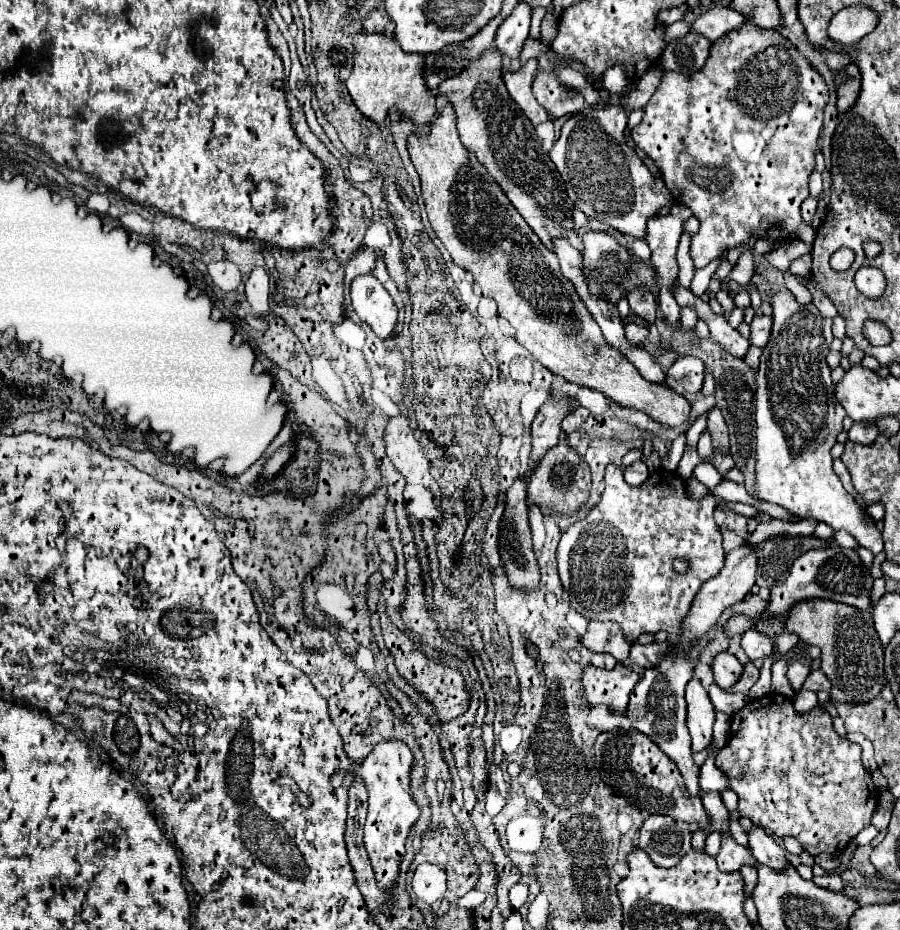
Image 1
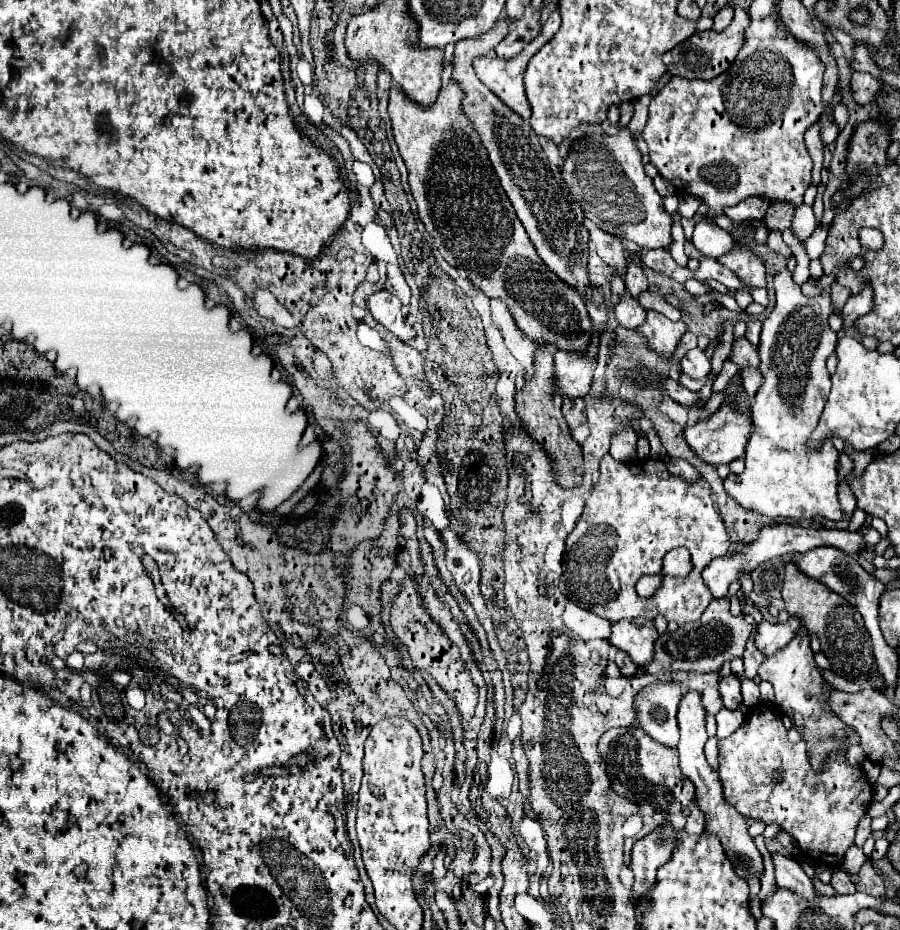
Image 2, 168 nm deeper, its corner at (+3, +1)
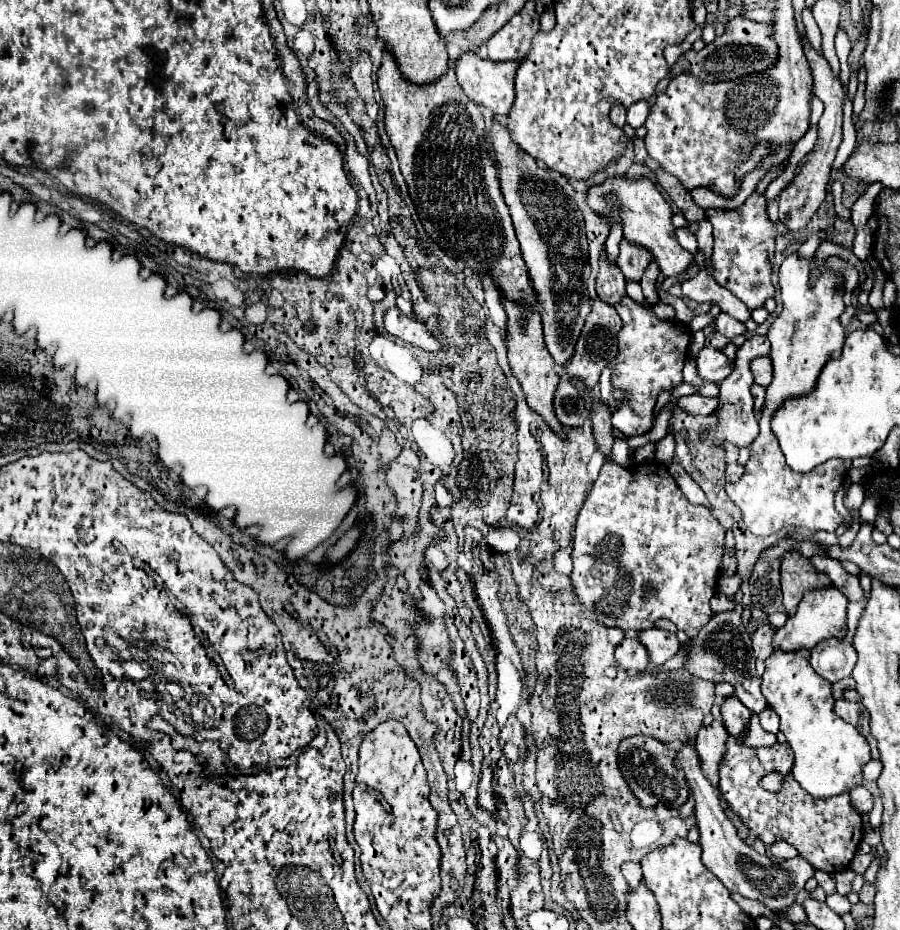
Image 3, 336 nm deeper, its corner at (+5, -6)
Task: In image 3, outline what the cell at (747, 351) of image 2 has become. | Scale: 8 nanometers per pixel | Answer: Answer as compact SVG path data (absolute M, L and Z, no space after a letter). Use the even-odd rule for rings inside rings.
M769 356L755 358L751 362L751 372L755 376L755 384L767 388L771 384L771 374L773 374L773 370L771 370L771 358Z

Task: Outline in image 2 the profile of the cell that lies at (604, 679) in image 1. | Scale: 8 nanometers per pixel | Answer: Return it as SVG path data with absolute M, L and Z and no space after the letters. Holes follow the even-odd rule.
M617 651L617 667L619 667L623 677L633 677L637 673L637 665L621 651Z

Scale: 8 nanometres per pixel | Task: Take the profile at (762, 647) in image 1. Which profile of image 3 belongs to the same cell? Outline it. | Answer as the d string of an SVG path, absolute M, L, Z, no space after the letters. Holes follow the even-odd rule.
M835 586L829 588L817 588L811 590L797 606L797 614L787 618L787 624L777 630L773 636L773 644L781 650L793 652L793 650L811 650L825 638L845 638L847 636L847 604L849 598Z

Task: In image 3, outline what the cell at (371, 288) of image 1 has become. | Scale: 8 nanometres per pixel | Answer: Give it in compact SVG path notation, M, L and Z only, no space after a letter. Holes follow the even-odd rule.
M391 308L385 314L385 330L389 334L401 338L403 342L415 344L427 352L439 352L441 350L441 342L435 338L435 334L429 332L423 322L405 316L399 308Z

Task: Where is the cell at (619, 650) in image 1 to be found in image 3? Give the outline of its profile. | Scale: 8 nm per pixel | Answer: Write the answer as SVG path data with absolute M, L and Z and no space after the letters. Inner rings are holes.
M649 628L649 630L639 632L639 640L645 644L645 648L651 656L651 662L655 666L665 664L681 648L681 642L677 640L675 634L671 634L667 630L659 630L659 628Z

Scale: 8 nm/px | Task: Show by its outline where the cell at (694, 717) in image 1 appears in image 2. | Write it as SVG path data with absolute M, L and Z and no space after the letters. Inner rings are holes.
M687 691L681 699L679 705L679 713L677 713L677 721L679 721L679 729L681 729L681 741L677 745L679 751L679 767L683 771L683 775L687 775L693 785L695 785L695 801L701 807L701 811L705 813L705 821L707 821L707 831L719 835L723 849L729 857L729 861L733 863L735 871L739 877L747 879L749 875L761 875L763 873L763 861L761 861L761 853L755 847L755 841L751 839L751 835L747 833L747 823L745 817L739 815L723 797L723 789L719 783L719 775L709 767L703 747L707 743L707 731L705 731L705 719L707 719L707 711L701 703L701 695L697 695L695 691Z

